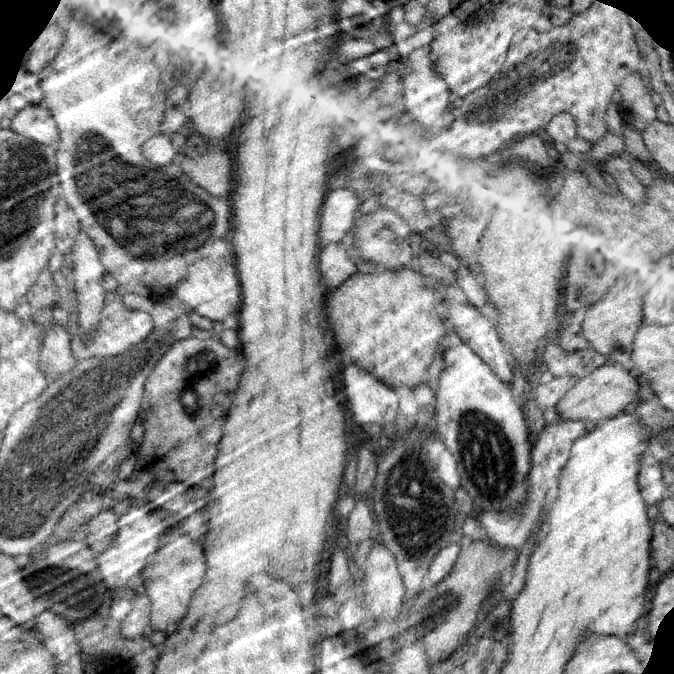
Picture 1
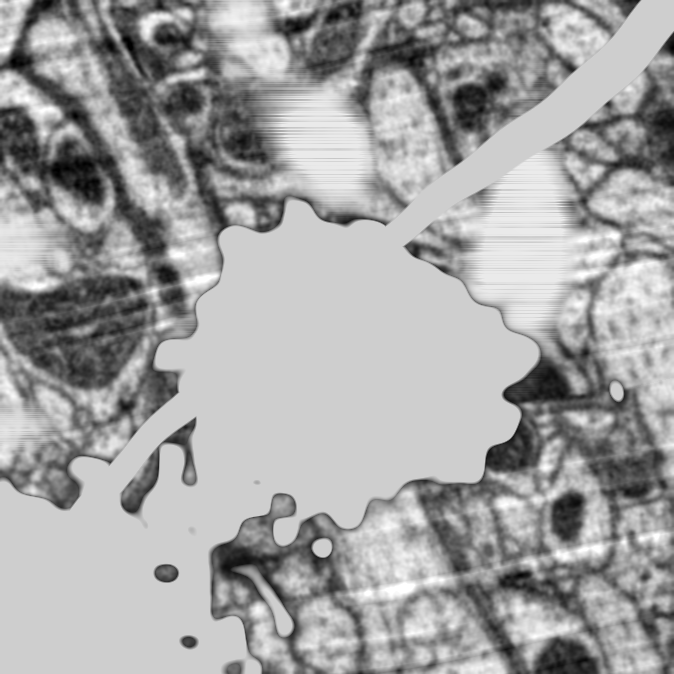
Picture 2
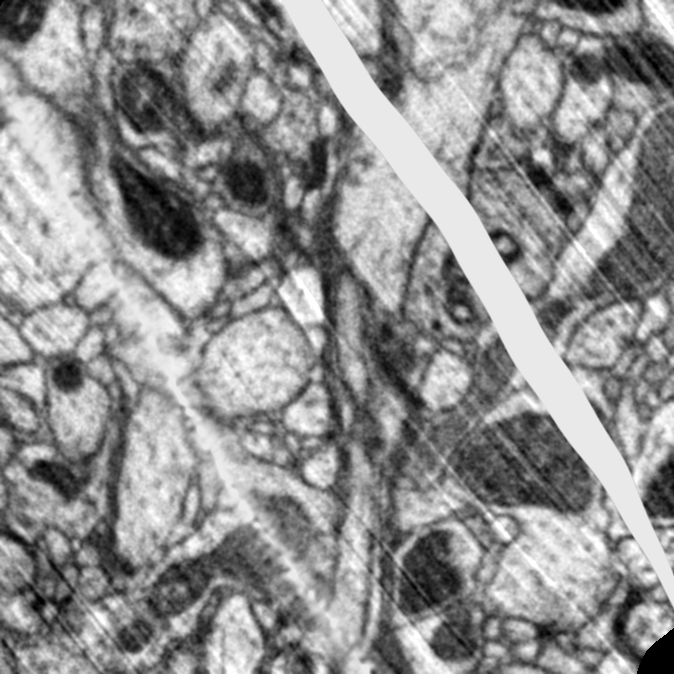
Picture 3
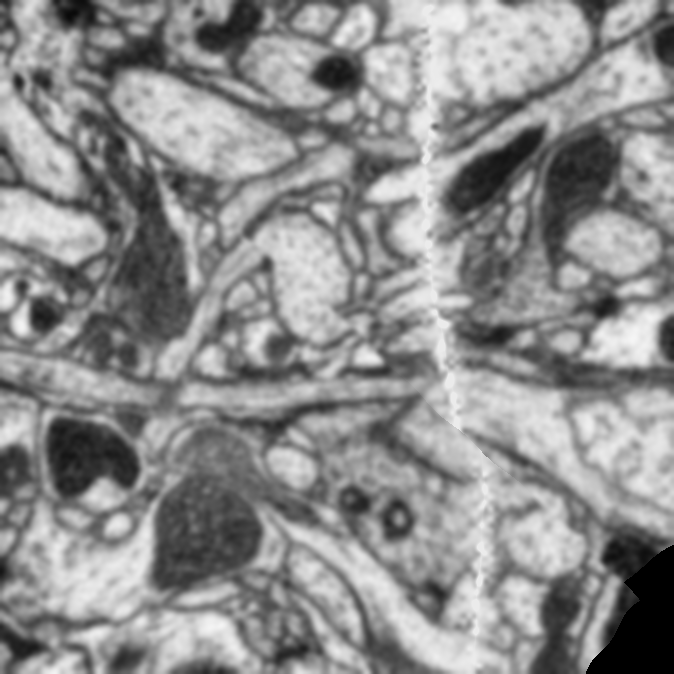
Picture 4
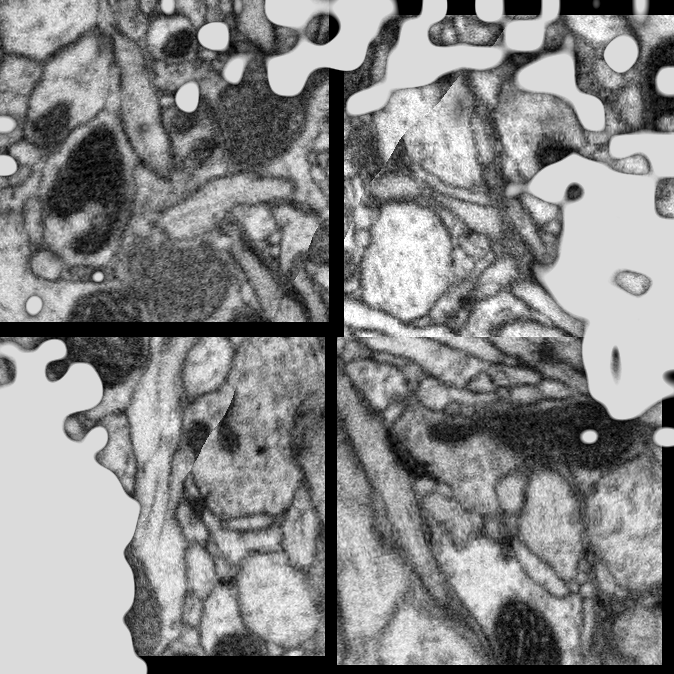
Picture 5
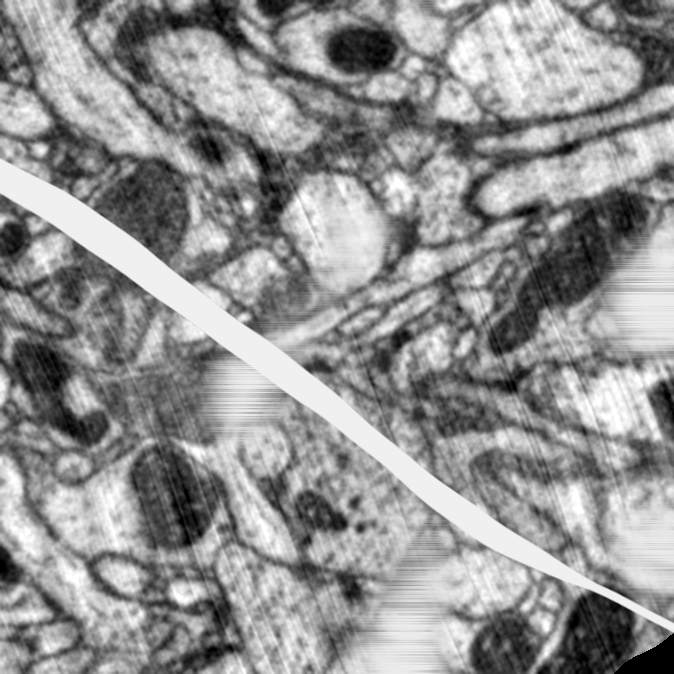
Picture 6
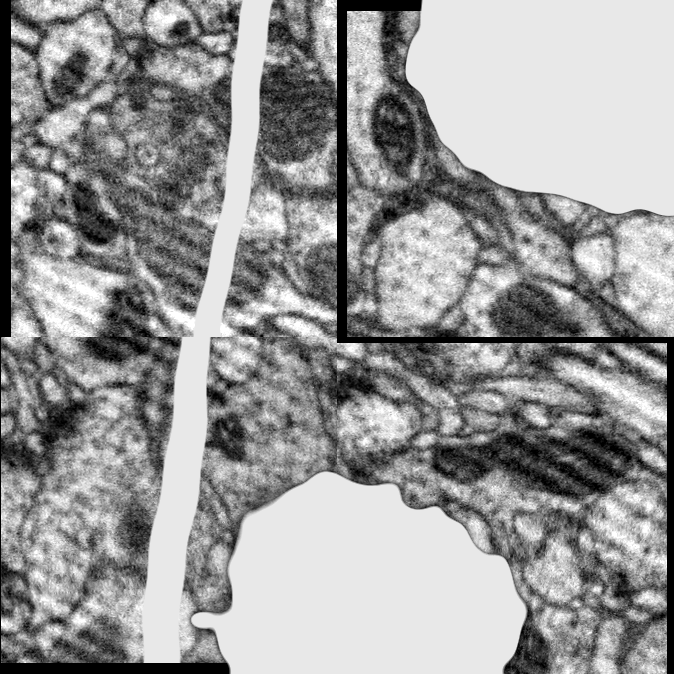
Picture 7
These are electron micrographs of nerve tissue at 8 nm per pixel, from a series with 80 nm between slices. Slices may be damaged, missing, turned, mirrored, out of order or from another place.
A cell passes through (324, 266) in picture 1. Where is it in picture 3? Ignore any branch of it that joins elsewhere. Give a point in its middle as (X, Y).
(309, 415)

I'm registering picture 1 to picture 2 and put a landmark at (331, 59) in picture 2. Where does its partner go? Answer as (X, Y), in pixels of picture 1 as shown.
(478, 118)

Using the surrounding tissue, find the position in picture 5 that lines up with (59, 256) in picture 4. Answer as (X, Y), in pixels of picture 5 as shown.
(236, 25)

